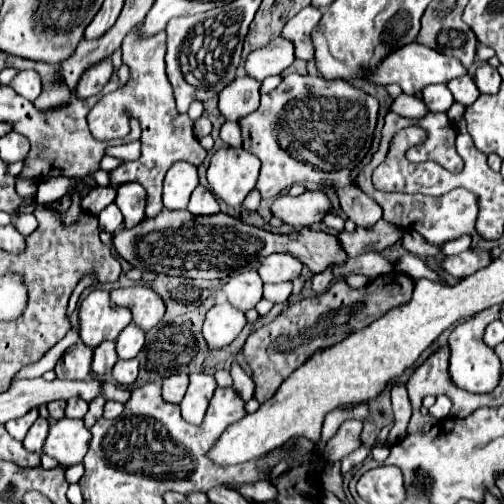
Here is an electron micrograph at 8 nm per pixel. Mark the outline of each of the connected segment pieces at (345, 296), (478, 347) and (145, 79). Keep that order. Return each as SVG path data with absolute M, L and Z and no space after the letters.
M392 271L388 275L380 275L372 279L362 289L350 289L342 279L330 285L320 295L302 297L300 301L292 303L284 313L280 313L274 321L262 325L242 345L242 355L252 369L252 379L256 383L256 399L260 403L268 401L276 389L282 385L284 379L290 377L300 365L304 365L314 353L328 349L344 341L354 331L360 331L386 315L392 307L400 307L410 301L414 283L404 273Z
M494 305L486 311L480 311L478 315L470 317L468 321L462 321L456 325L450 333L450 379L456 387L470 391L470 393L490 393L498 381L500 381L500 359L498 355L482 341L484 329L488 323L500 319L502 305Z
M142 21L138 23L138 25L134 25L132 27L132 31L124 37L124 43L122 43L122 61L130 67L130 81L124 85L124 87L120 87L120 89L116 89L114 93L110 93L110 95L104 95L100 101L98 101L98 105L96 107L100 107L100 103L114 103L114 105L120 105L120 109L124 109L124 111L130 111L132 115L136 115L138 119L140 119L140 125L142 125L142 155L140 155L140 159L136 159L136 161L126 161L126 163L122 163L118 169L114 169L112 173L110 173L110 179L112 179L112 185L122 185L122 183L128 183L128 181L134 181L134 183L140 183L144 189L146 189L146 193L148 193L148 205L146 205L146 217L154 217L156 213L160 213L162 209L164 209L164 205L162 205L162 179L164 179L164 175L166 175L166 171L176 163L176 161L188 161L188 163L192 163L192 165L200 165L202 161L204 161L204 157L206 157L206 151L202 149L202 145L198 143L198 139L194 137L194 133L192 133L192 121L190 121L190 117L188 115L180 115L178 111L176 111L176 107L174 107L174 95L172 95L172 87L170 87L170 81L168 81L168 77L166 77L166 69L164 69L164 53L166 53L166 33L164 31L160 31L160 33L156 33L156 35L150 35L150 37L140 37L140 25L142 25Z

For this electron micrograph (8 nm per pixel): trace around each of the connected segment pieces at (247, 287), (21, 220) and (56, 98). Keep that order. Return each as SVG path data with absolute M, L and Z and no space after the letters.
M244 268L230 276L230 280L224 285L224 293L236 309L254 309L262 299L262 279L255 269Z
M20 215L16 217L16 229L22 233L22 235L30 235L36 227L38 227L38 221L34 215Z
M44 63L44 73L38 73L42 79L40 99L34 103L38 109L46 111L48 107L60 107L60 103L68 103L68 85L64 83L60 69Z

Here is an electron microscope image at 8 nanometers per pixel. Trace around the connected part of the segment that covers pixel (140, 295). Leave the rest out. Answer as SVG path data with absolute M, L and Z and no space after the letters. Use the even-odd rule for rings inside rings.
M134 285L124 289L112 289L110 297L116 305L130 309L134 315L134 323L144 331L150 331L164 317L166 311L162 297L150 287Z

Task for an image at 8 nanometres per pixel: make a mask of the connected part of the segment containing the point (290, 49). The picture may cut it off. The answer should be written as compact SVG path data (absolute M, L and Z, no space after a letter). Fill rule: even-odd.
M276 37L262 49L256 49L246 59L246 73L258 81L268 75L284 73L294 61L294 43L286 37Z

